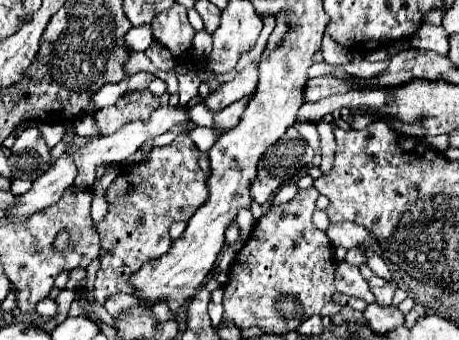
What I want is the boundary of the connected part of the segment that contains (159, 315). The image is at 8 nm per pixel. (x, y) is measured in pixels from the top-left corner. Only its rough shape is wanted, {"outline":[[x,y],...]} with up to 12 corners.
{"outline":[[164,301],[156,303],[152,317],[160,322],[177,318]]}

